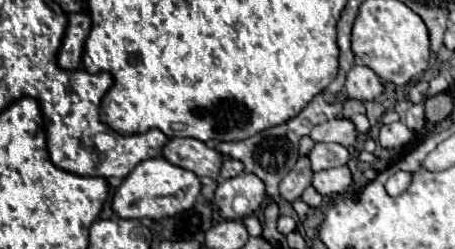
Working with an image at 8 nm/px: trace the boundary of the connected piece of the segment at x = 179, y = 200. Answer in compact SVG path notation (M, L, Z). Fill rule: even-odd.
M163 157L145 159L123 179L119 189L115 191L111 209L123 219L143 219L143 217L163 219L163 217L171 217L173 213L191 209L199 191L201 191L201 183L195 173L171 165Z

